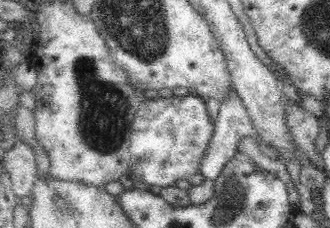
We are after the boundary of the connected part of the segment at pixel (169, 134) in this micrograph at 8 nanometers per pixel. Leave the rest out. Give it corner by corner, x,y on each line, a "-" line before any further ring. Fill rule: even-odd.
189,93
186,97
162,97
142,101
131,127
129,172
149,186
168,187
199,173
213,134
207,101

